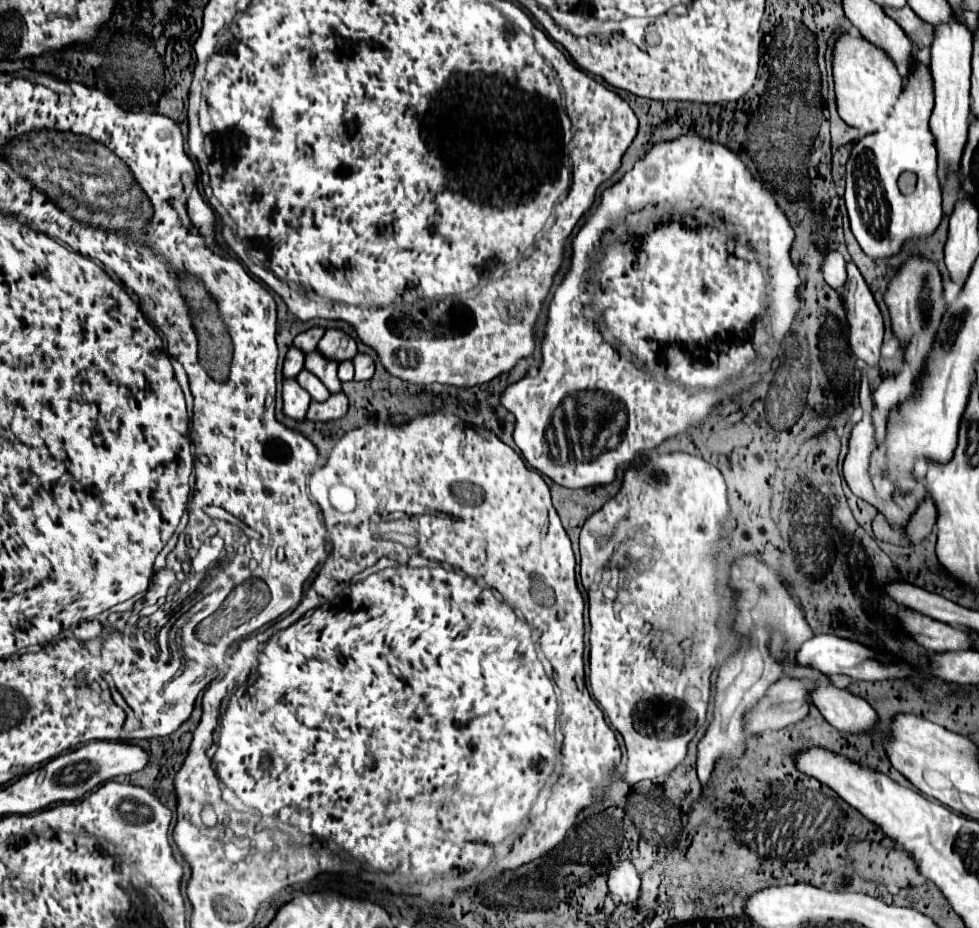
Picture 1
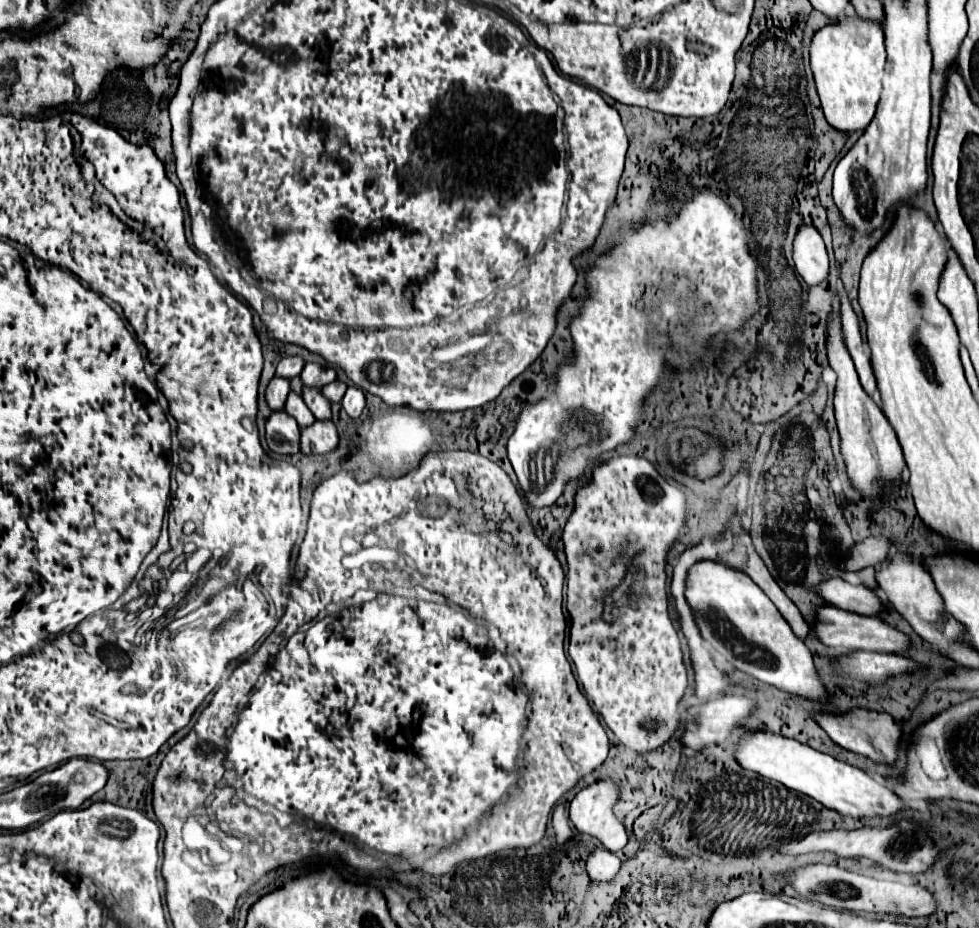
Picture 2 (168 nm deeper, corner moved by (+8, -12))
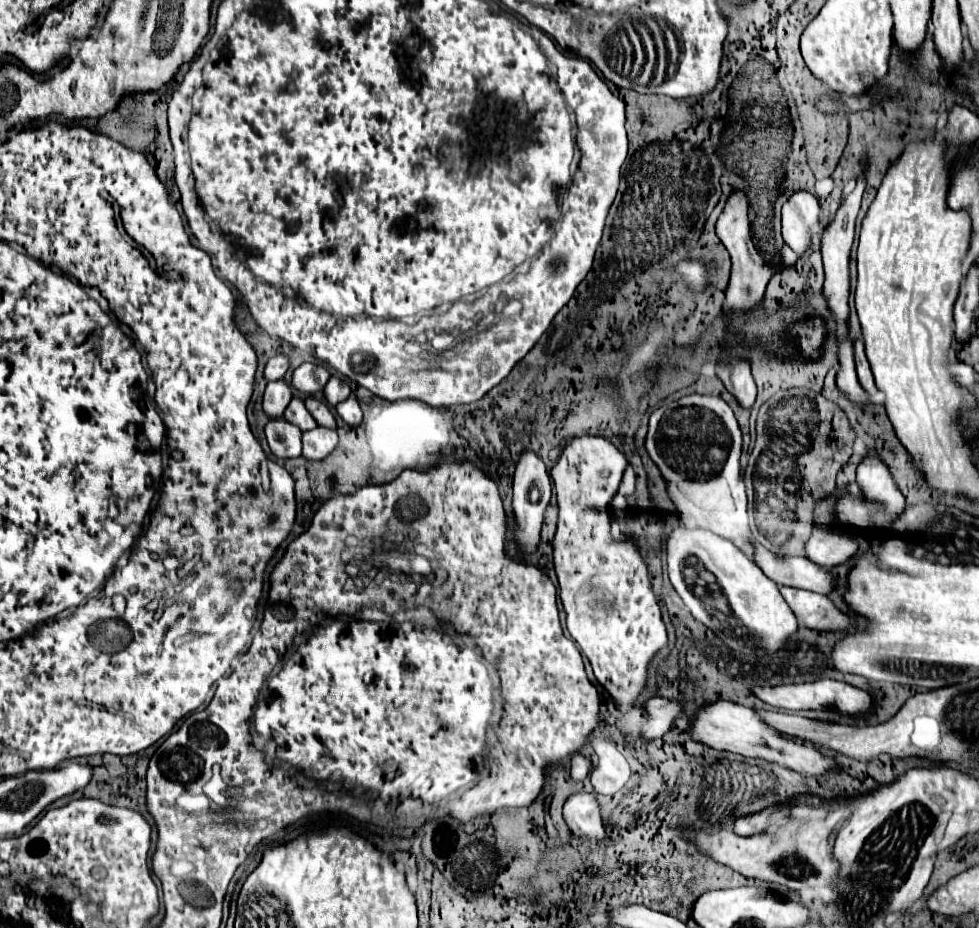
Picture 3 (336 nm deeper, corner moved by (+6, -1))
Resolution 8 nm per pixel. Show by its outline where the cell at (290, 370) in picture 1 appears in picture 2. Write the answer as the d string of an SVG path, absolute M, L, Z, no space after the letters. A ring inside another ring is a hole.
M273 377L271 383L267 385L267 391L265 391L265 397L267 397L269 407L273 411L283 409L285 407L287 393L289 393L289 381L287 379L281 379L281 377Z

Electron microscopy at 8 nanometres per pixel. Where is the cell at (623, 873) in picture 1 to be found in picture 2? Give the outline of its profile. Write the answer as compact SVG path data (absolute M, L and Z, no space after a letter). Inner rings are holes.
M595 851L589 855L587 873L597 883L611 883L621 869L621 861L611 851Z

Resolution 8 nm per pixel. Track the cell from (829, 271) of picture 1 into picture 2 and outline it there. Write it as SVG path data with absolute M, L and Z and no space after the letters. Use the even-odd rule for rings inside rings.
M803 227L793 243L793 261L797 273L809 287L821 285L829 277L829 255L817 229Z

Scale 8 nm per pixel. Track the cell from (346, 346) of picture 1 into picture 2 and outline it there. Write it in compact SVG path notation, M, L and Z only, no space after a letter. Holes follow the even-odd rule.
M307 363L301 371L301 381L307 387L323 387L337 379L337 371L331 365L319 365L319 363Z

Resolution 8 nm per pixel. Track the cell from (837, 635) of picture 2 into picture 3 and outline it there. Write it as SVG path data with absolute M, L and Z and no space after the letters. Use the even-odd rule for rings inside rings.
M781 586L779 590L801 626L813 630L841 630L849 624L849 618L823 594L789 586Z

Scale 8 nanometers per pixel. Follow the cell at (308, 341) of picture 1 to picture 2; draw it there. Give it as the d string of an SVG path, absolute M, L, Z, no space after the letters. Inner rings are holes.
M299 355L283 357L283 359L279 361L279 365L277 365L277 373L275 373L275 375L285 377L285 379L293 379L293 377L297 377L297 375L301 373L303 365L305 365L305 361L303 361L303 357L299 357Z

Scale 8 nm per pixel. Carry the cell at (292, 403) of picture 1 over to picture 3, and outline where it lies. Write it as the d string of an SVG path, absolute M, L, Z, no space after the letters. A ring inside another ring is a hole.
M269 420L265 426L267 442L271 452L277 458L297 458L301 456L301 432L293 424L287 424L287 420Z

